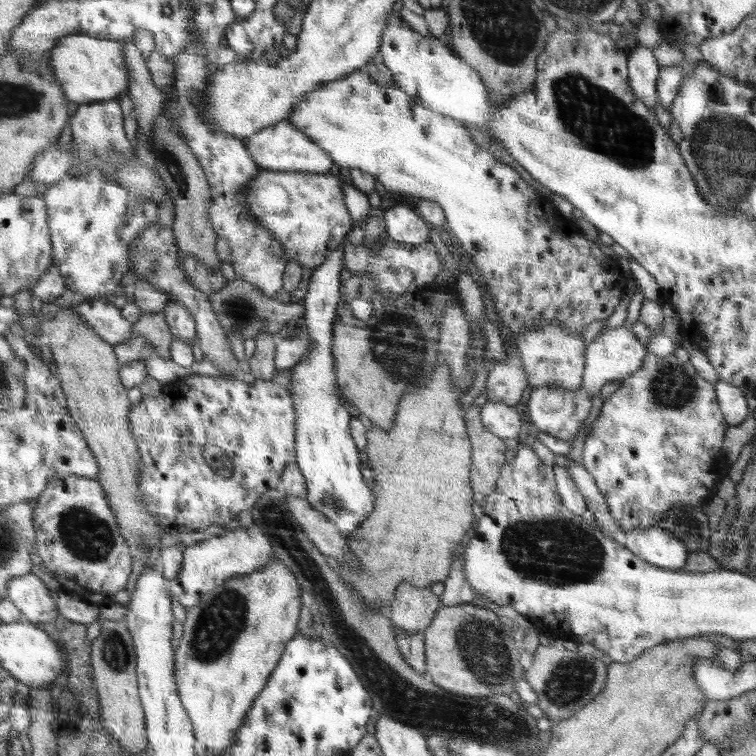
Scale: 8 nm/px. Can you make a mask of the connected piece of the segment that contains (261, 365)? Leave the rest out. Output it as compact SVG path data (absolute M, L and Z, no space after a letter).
M262 329L255 336L255 353L252 358L248 360L249 372L261 382L266 383L265 380L271 379L276 371L275 368L275 354L276 341L271 332Z

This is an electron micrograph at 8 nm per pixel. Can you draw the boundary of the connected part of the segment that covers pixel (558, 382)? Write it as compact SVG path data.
M552 323L528 329L514 337L519 350L518 357L522 359L524 370L527 371L528 385L532 388L548 385L575 391L582 386L584 372L582 333L572 332L561 324Z

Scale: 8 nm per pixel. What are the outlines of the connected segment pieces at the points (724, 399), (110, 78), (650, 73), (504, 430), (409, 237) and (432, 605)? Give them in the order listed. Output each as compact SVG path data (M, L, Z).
M719 380L716 383L716 390L719 395L720 410L723 410L723 417L727 418L731 426L740 425L750 417L745 393L739 387Z
M70 34L70 36L62 38L53 49L50 55L52 58L50 64L56 68L55 74L58 74L58 79L63 83L67 97L72 102L84 105L96 101L118 100L121 95L128 94L130 73L128 73L127 50L120 41L98 38L88 34Z
M647 47L633 48L629 54L632 90L649 109L654 110L654 106L658 104L656 85L661 67L657 64L652 50Z
M488 402L480 406L483 421L492 434L500 438L516 438L521 433L520 416L515 406L503 402Z
M391 206L383 216L388 236L406 245L430 243L430 228L423 217L407 206Z
M404 581L395 590L395 598L386 613L395 631L418 633L432 623L441 606L431 587L413 587Z

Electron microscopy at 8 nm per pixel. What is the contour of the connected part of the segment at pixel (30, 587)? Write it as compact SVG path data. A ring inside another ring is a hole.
M36 574L13 578L9 597L32 623L53 623L60 618L59 603L54 601L50 588Z

